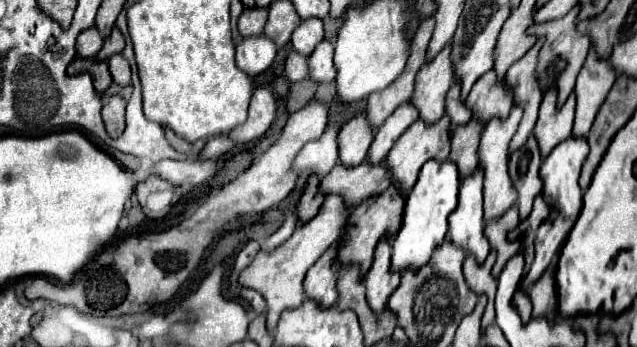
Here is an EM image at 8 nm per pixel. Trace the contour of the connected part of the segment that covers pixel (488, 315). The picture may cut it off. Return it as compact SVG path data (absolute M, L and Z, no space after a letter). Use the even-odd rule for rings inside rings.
M490 250L490 254L488 254L488 258L486 258L484 264L478 264L472 258L472 254L468 254L466 260L464 260L464 276L466 276L468 286L478 296L480 294L486 294L488 296L488 304L486 304L486 310L484 310L484 316L482 316L484 328L494 322L494 294L496 294L496 278L492 278L494 258L496 258L496 252Z

